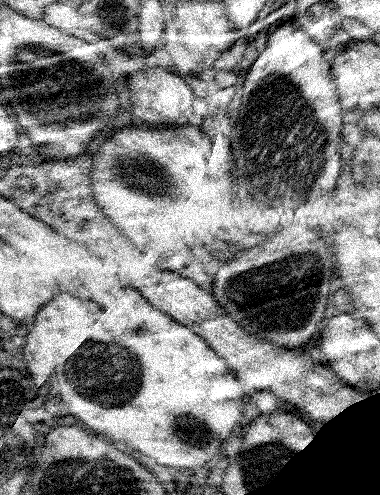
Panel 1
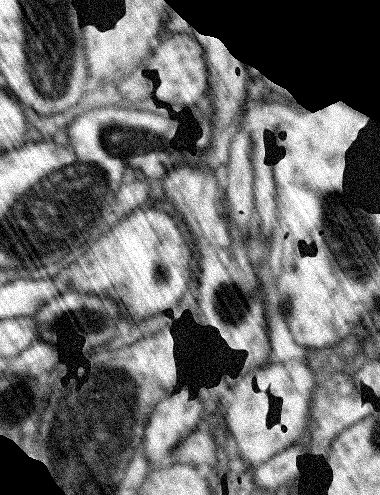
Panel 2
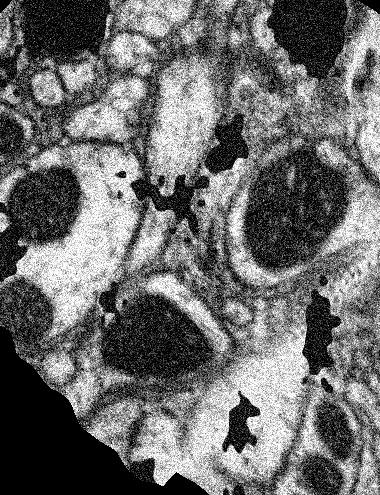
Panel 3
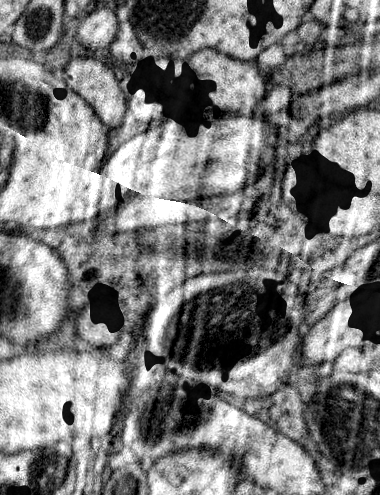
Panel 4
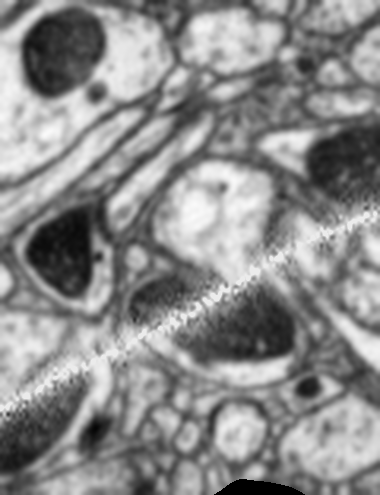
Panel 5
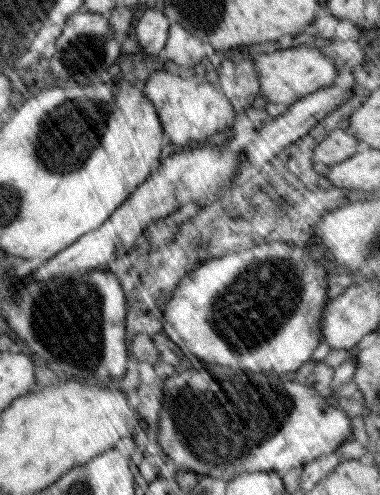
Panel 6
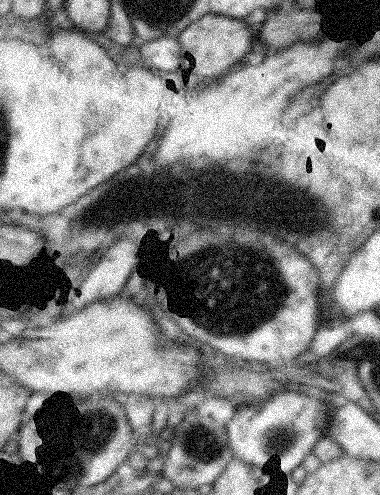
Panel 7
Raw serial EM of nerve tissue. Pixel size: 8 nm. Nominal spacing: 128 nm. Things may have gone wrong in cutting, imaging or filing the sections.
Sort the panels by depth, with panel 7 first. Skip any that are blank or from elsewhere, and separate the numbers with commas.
7, 4, 3, 6, 1, 5, 2

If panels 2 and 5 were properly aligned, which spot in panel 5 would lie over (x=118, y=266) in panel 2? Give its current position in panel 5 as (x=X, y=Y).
(x=215, y=234)

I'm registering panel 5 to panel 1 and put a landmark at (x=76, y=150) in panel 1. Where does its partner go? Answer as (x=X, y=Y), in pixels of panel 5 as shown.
(x=295, y=156)

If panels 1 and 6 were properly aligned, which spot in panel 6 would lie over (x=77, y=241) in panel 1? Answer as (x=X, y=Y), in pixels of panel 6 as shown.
(x=208, y=217)

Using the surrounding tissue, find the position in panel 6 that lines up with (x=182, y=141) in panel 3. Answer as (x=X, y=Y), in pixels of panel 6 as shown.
(x=202, y=180)

